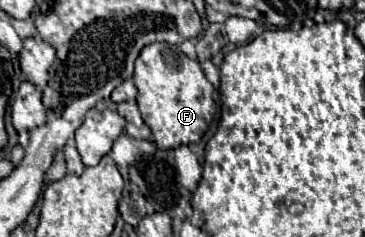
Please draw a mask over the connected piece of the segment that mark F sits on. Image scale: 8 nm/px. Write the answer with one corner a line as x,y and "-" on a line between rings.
167,42
147,44
135,60
133,80
139,90
139,112
145,124
151,128
153,142
159,148
167,150
201,140
215,116
215,102
213,86
205,78
197,60
187,58
179,46
171,46

